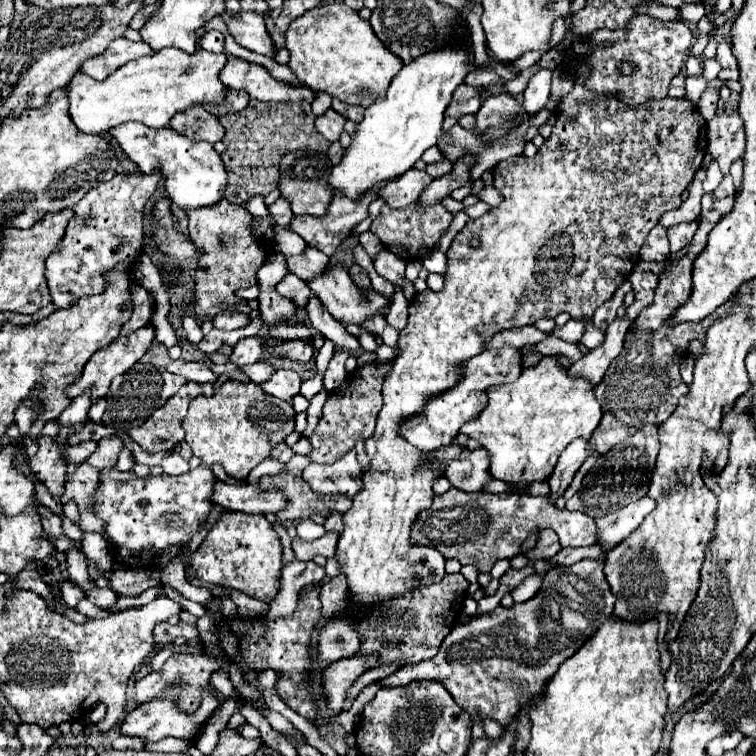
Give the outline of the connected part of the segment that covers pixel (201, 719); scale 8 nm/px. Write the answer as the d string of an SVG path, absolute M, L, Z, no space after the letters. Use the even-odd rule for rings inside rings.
M154 700L152 704L142 704L140 708L134 708L130 714L126 714L120 726L120 732L126 736L138 736L144 742L158 742L166 736L194 740L214 710L216 710L216 700L204 700L204 704L194 714L186 714L186 712L180 712L178 708L172 708L172 700Z

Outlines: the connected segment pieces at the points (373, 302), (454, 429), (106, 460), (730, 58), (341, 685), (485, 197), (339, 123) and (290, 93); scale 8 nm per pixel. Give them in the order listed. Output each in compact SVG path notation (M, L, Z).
M336 256L330 260L328 268L320 276L316 276L314 280L308 282L308 286L320 298L320 302L324 304L324 308L328 308L328 312L336 320L342 320L346 324L362 324L366 318L370 318L372 314L376 314L376 306L380 308L380 306L388 304L388 300L384 296L380 296L378 292L374 292L374 290L368 290L368 292L360 290L352 282L352 278L348 276L346 268L342 268L342 264L340 264L340 260Z
M500 348L500 350L480 352L478 356L470 358L464 364L462 368L464 376L460 378L458 384L454 384L452 388L444 390L438 396L428 398L426 406L420 412L416 412L414 416L410 416L406 422L400 424L400 436L422 452L432 452L432 450L450 446L452 440L458 436L458 430L462 428L462 424L476 420L480 412L484 410L484 406L488 404L486 390L492 386L514 382L520 376L520 372L522 372L522 356L518 350Z
M112 436L112 438L104 438L98 442L98 448L96 452L88 458L88 464L98 468L98 470L104 470L104 468L112 468L116 464L116 458L118 458L118 452L122 450L122 440Z
M722 42L718 46L718 54L716 54L716 60L724 66L724 68L732 68L732 66L738 66L736 64L736 58L732 54L732 46L728 42Z
M374 654L334 662L322 676L324 690L326 690L326 696L328 696L328 710L342 712L342 702L346 698L346 690L350 688L350 684L360 674L366 672L366 668L364 668L366 664L376 664L376 662L378 662L378 658Z
M486 186L484 190L480 190L478 198L480 198L482 202L486 202L488 206L496 206L496 204L500 204L500 194L496 192L494 186Z
M332 108L328 112L324 112L322 116L316 118L316 130L330 142L336 142L340 138L340 134L344 132L344 116L334 112Z
M230 56L226 60L226 66L220 70L220 80L224 86L234 90L244 90L250 98L262 100L262 102L288 102L288 100L314 100L314 92L306 86L294 88L284 82L274 80L268 70L264 70L258 64L250 64L242 58Z

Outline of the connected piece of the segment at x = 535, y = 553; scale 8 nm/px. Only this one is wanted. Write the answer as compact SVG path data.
M544 528L540 532L540 540L538 544L526 554L528 560L536 560L536 558L552 558L556 552L560 552L560 542L558 542L558 536L550 530L550 528Z

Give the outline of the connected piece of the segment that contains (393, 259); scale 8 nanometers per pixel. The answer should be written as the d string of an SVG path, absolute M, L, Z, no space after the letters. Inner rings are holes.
M380 252L380 254L376 256L376 260L374 260L374 268L376 268L376 272L378 272L382 278L386 278L386 280L390 280L392 284L400 286L402 292L404 292L404 296L406 296L406 300L412 302L412 298L416 296L416 288L414 288L414 284L412 284L410 280L404 278L406 262L404 262L400 256L396 256L396 254L392 254L392 252Z

